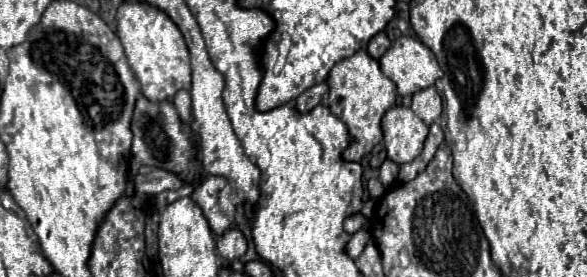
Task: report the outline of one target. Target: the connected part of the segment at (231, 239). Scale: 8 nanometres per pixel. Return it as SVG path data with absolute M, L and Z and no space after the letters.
M227 229L219 239L217 239L217 255L221 259L233 261L239 259L247 251L247 241L241 231L237 229Z

